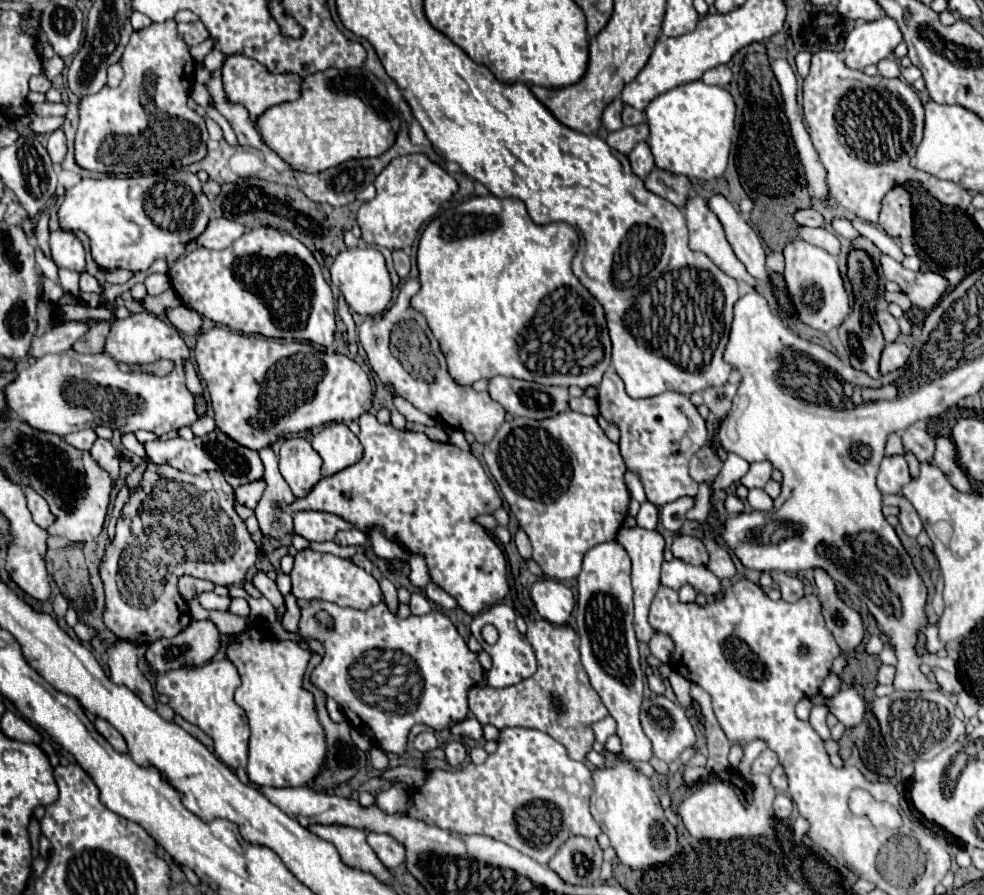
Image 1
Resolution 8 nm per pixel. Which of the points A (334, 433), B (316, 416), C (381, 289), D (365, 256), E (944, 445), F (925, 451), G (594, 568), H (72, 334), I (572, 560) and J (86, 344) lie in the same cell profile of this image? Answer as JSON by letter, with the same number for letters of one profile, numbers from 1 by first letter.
{"A":1,"B":2,"C":3,"D":3,"E":4,"F":5,"G":6,"H":7,"I":8,"J":9}

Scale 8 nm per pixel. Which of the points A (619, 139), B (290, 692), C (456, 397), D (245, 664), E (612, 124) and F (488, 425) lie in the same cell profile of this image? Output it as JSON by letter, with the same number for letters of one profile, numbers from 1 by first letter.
{"A":1,"B":2,"C":3,"D":2,"E":4,"F":3}

